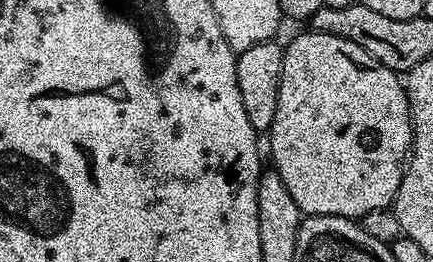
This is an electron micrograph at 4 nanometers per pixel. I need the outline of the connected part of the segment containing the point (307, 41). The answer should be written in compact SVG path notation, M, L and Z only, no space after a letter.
M321 32L298 34L290 43L285 43L282 55L284 68L280 76L280 96L276 108L276 120L272 120L272 128L268 131L270 138L270 158L273 170L284 180L284 188L292 200L301 208L303 215L327 214L341 218L361 219L363 214L372 212L372 208L387 208L398 194L398 186L402 183L404 163L412 146L412 127L410 125L410 105L406 99L406 87L403 79L393 70L389 70L380 60L368 56L360 44L352 44L352 40L344 40L340 36L332 36Z

